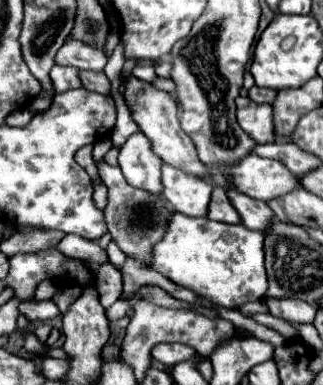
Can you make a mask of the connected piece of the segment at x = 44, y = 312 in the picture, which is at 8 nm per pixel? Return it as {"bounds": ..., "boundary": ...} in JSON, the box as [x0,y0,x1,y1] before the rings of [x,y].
{"bounds":[19,300,59,322],"boundary":[[[45,300],[45,302],[21,302],[19,304],[19,312],[25,314],[31,322],[43,322],[43,320],[53,320],[55,316],[59,316],[59,308],[55,302]]]}

